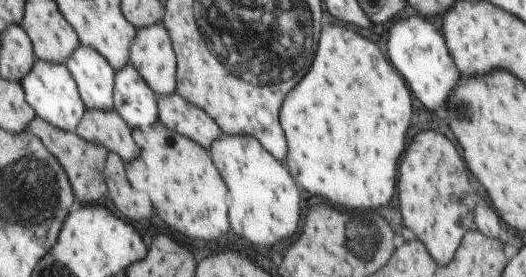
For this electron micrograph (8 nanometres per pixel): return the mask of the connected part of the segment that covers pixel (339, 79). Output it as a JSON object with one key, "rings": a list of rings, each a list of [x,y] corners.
{"rings":[[[323,25],[320,30],[319,38],[316,40],[317,46],[311,63],[311,69],[303,75],[303,79],[285,95],[281,109],[279,109],[278,123],[286,142],[286,159],[288,173],[293,177],[293,182],[301,189],[305,189],[309,195],[321,197],[327,203],[335,205],[335,207],[343,207],[343,209],[355,209],[355,211],[365,211],[365,209],[377,209],[383,207],[391,201],[393,193],[395,193],[395,159],[399,161],[399,155],[405,149],[405,131],[411,119],[411,99],[409,99],[409,91],[403,87],[403,78],[396,73],[391,63],[387,63],[381,55],[381,51],[377,49],[375,43],[367,41],[365,37],[357,35],[353,29],[347,29],[343,25]]]}

